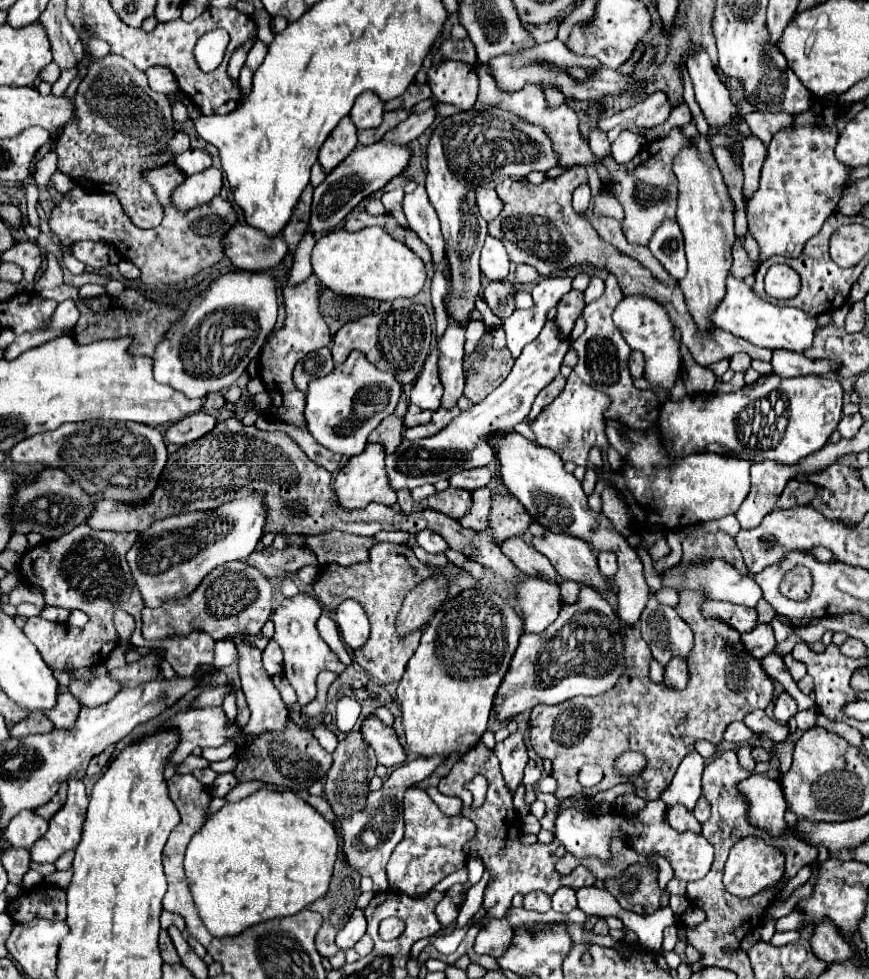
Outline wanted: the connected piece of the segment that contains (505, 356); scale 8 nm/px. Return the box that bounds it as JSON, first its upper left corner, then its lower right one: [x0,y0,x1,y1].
[464,332,516,404]

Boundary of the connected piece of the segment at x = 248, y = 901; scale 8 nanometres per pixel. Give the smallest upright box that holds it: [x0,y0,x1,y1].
[184,790,336,936]

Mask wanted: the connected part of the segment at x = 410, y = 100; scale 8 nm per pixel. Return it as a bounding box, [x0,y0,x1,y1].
[386,84,432,110]

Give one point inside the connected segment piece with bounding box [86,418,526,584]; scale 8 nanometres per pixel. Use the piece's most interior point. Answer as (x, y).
(229, 462)

